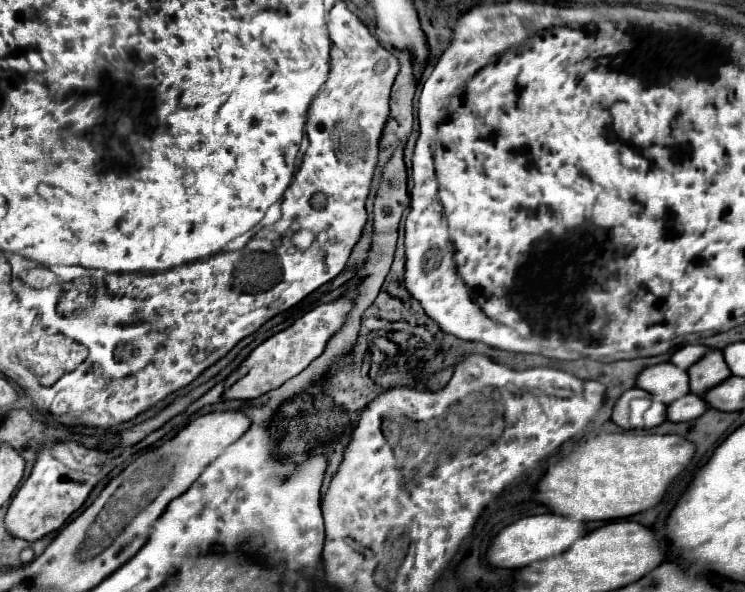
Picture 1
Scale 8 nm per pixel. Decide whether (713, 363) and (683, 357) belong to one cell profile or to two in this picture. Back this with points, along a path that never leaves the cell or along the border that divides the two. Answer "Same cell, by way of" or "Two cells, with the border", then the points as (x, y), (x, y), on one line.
Two cells, with the border (687, 371), (692, 365), (695, 365), (695, 362), (698, 362), (706, 353), (708, 353), (710, 349)

